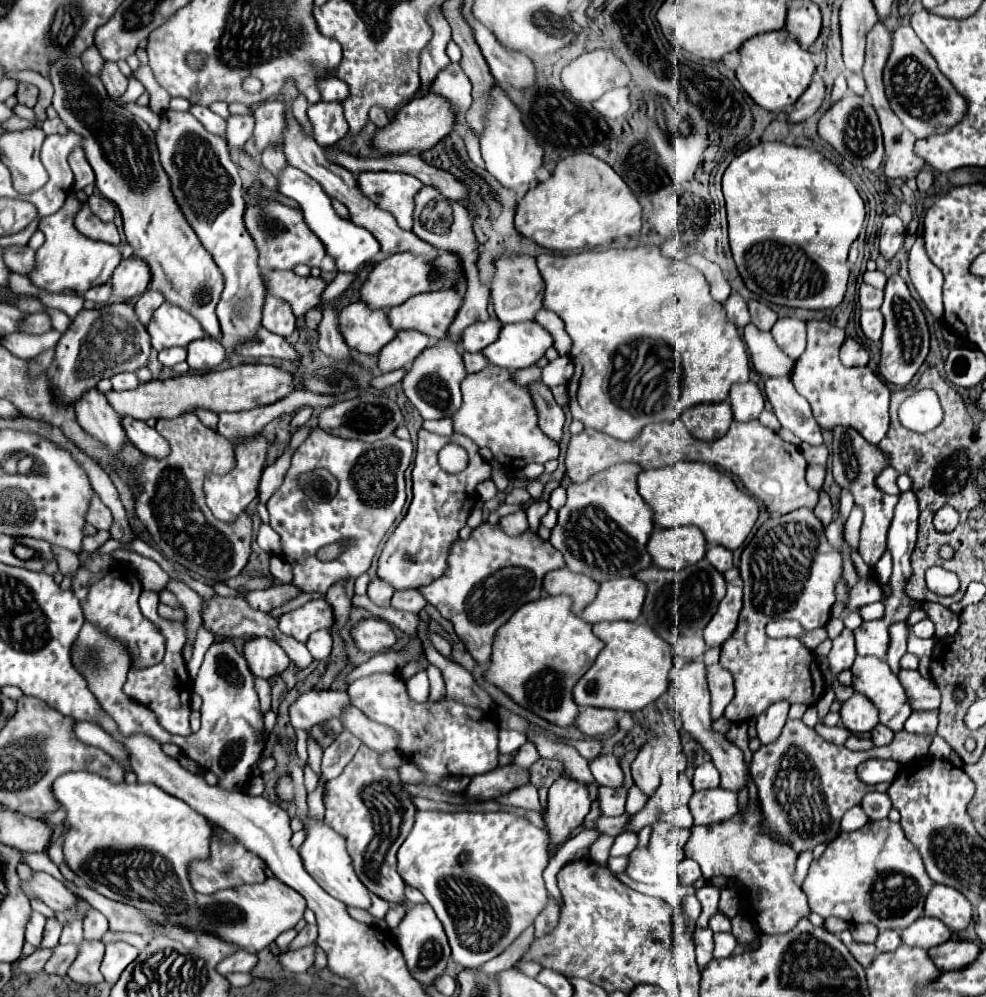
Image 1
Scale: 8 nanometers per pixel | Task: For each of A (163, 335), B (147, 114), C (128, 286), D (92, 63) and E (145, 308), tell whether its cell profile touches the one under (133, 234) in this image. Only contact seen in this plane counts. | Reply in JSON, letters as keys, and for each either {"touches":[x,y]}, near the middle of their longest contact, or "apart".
{"A":{"touches":[189,314]},"B":{"touches":[136,116]},"C":{"touches":[146,265]},"D":{"touches":[85,68]},"E":{"touches":[159,292]}}

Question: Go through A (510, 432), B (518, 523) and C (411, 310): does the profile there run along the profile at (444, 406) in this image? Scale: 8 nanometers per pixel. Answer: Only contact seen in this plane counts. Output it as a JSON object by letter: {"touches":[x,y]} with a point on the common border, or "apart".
{"A":{"touches":[461,396]},"B":"apart","C":{"touches":[438,339]}}

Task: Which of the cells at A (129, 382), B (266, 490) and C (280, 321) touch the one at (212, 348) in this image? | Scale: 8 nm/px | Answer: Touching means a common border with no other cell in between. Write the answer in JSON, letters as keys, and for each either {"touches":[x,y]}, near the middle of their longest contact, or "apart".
{"A":"apart","B":"apart","C":"apart"}

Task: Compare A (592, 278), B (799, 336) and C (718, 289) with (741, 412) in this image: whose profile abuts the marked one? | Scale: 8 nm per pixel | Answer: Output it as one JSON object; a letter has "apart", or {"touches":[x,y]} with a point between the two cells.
{"A":{"touches":[732,386]},"B":"apart","C":"apart"}

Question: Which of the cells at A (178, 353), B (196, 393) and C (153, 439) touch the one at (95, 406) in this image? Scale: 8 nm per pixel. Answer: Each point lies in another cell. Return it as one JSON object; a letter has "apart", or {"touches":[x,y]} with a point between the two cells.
{"A":"apart","B":{"touches":[112,406]},"C":{"touches":[123,428]}}

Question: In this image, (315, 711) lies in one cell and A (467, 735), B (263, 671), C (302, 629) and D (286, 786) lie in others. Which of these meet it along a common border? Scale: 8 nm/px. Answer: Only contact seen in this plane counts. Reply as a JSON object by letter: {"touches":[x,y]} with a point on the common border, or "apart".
{"A":{"touches":[349,697]},"B":"apart","C":"apart","D":"apart"}

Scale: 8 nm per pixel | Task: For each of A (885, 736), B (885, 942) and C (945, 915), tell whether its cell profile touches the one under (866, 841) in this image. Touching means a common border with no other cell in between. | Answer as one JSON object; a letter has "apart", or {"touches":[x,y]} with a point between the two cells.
{"A":"apart","B":{"touches":[890,928]},"C":{"touches":[926,898]}}

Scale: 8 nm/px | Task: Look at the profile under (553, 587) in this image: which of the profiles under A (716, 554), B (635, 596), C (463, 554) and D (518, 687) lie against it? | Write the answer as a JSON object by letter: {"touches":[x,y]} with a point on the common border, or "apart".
{"A":"apart","B":{"touches":[592,600]},"C":{"touches":[545,575]},"D":{"touches":[569,598]}}

